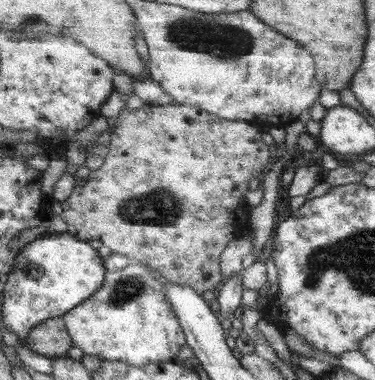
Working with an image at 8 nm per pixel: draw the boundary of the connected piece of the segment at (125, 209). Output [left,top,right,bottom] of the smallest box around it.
[62,104,272,295]

